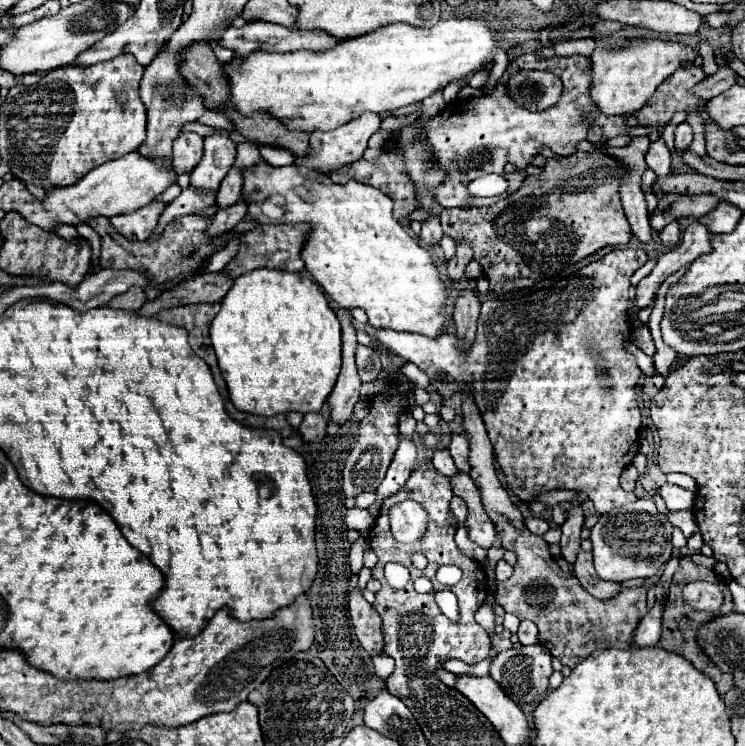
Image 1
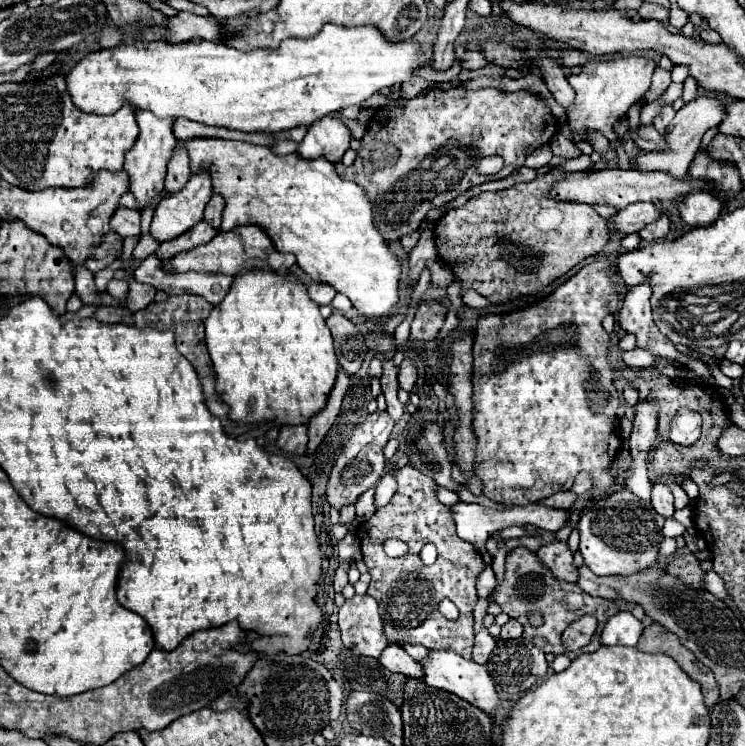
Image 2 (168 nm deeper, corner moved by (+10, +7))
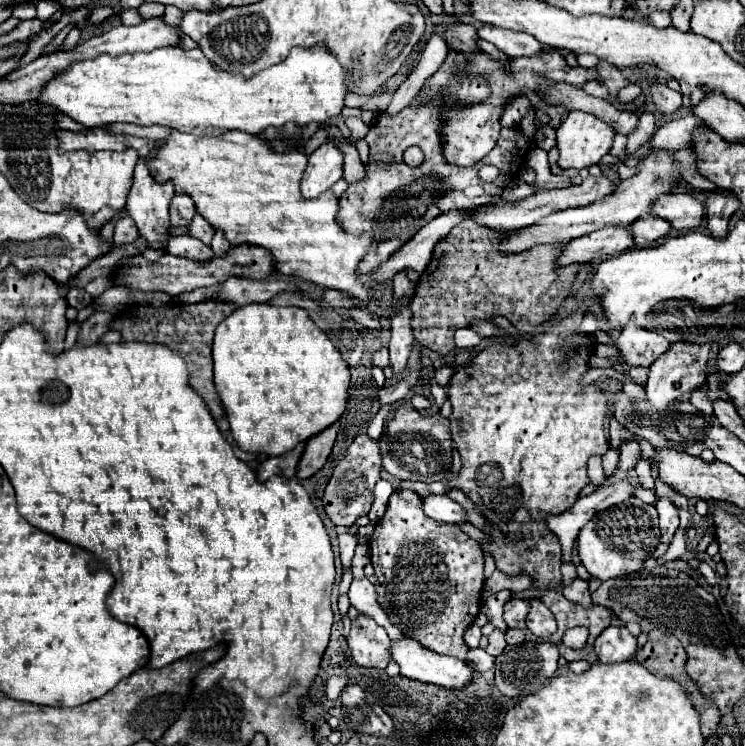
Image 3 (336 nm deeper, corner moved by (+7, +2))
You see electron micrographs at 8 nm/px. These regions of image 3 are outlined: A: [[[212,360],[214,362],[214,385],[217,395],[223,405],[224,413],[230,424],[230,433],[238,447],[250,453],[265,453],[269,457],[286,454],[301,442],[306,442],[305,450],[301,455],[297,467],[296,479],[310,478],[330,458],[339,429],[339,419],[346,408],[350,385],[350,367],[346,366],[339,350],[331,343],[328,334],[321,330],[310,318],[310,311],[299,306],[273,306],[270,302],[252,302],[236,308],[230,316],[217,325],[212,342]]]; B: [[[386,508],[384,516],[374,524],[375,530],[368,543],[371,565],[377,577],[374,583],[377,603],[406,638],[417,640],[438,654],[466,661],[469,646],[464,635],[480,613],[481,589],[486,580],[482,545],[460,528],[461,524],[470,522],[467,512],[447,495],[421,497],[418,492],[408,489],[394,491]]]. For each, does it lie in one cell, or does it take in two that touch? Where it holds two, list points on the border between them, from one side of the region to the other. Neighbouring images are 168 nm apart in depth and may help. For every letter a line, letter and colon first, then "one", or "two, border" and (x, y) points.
A: two, border (338, 421), (336, 420), (331, 423), (305, 441)
B: two, border (423, 497), (422, 509), (429, 517), (437, 521), (459, 525)

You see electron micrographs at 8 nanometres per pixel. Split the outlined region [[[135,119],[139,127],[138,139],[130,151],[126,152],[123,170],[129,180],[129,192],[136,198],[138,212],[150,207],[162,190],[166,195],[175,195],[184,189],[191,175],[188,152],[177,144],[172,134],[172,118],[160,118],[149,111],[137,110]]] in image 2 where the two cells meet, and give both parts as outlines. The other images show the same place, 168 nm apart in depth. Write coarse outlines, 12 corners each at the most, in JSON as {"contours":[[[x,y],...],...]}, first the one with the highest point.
{"contours":[[[137,110],[123,170],[138,212],[165,189],[172,118]],[[174,148],[165,178],[166,195],[184,189],[191,175],[188,152]]]}

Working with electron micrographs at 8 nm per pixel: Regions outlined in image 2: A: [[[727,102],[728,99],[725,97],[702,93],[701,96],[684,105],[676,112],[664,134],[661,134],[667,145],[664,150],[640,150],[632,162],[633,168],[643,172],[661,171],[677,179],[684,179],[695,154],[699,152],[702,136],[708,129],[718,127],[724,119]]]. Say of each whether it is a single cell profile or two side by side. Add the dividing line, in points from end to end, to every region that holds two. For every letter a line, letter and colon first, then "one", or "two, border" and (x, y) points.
A: one

